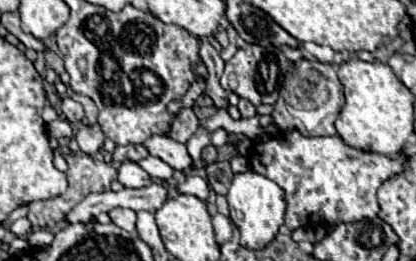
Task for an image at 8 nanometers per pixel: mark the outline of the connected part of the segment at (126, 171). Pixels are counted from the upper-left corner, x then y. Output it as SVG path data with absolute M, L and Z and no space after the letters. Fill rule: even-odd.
M125 161L119 165L119 177L117 181L123 187L145 187L151 183L151 177L133 161Z

